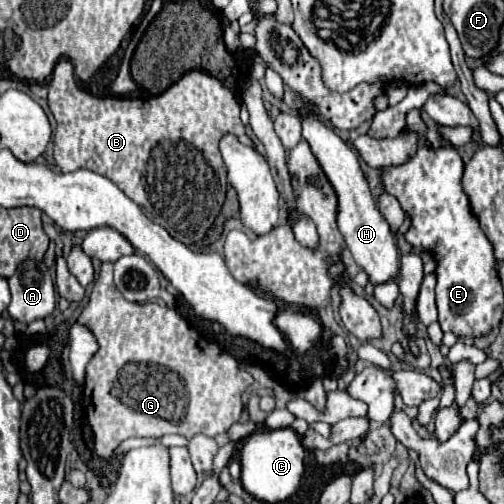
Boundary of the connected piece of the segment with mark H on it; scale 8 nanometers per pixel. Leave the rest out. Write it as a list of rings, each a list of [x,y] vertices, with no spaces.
[[[300,100],[300,102],[302,102],[302,106],[296,108],[296,114],[302,120],[302,136],[310,144],[312,154],[316,156],[320,168],[324,170],[328,182],[332,184],[332,188],[336,192],[338,230],[344,236],[346,246],[350,248],[356,264],[366,270],[372,284],[386,282],[390,278],[396,280],[398,270],[400,270],[396,240],[394,240],[394,234],[390,232],[386,218],[382,216],[382,212],[376,206],[376,200],[374,200],[370,186],[368,186],[368,180],[360,168],[356,150],[352,146],[348,146],[330,126],[326,126],[322,122],[322,118],[318,116],[318,108],[312,102],[306,102],[306,100]]]

